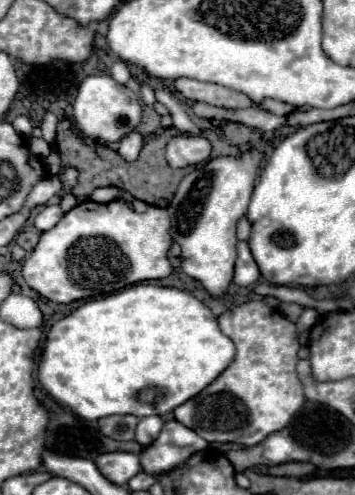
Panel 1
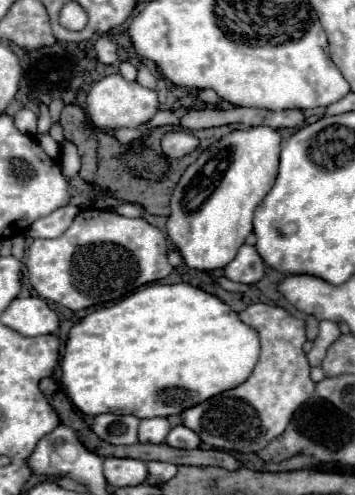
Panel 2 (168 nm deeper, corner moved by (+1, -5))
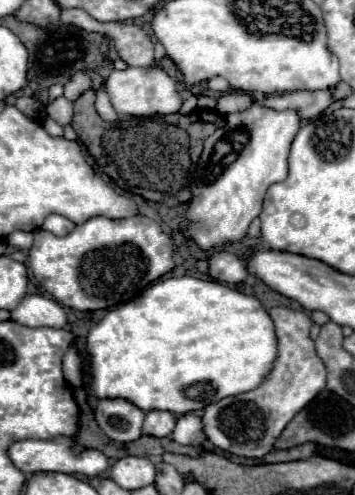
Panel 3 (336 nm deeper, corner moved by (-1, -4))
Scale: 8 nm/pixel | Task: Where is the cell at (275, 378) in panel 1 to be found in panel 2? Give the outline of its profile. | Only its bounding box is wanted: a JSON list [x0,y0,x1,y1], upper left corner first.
[183,304,315,452]

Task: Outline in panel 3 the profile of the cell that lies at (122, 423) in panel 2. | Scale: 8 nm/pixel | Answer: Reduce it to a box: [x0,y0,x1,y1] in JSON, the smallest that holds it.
[95,399,145,443]

